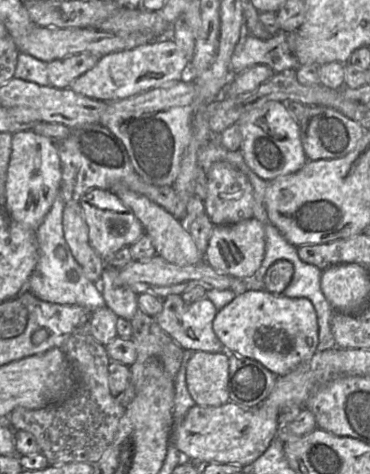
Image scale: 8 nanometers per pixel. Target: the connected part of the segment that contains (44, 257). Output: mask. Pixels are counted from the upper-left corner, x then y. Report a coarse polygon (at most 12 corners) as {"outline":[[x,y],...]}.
{"outline":[[60,191],[36,230],[39,259],[26,288],[40,300],[104,307],[63,231]]}

